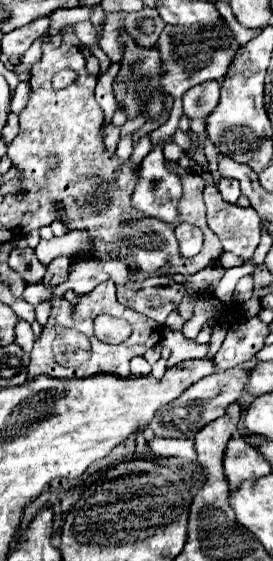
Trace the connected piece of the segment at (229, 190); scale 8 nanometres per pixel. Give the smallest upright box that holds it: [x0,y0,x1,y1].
[218,178,240,204]

